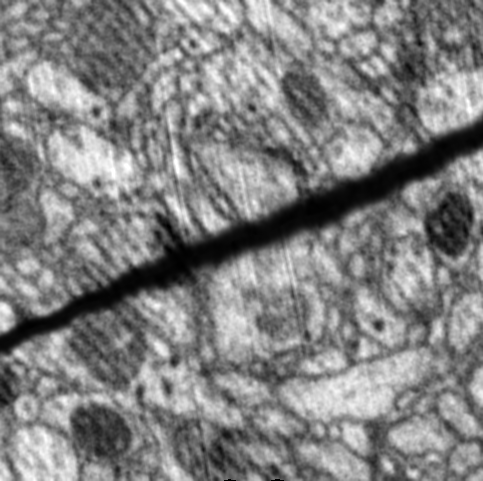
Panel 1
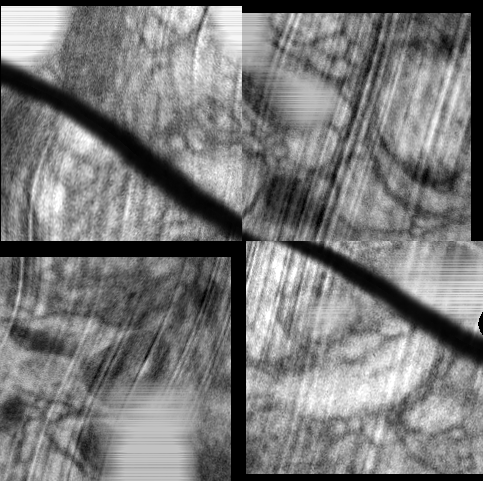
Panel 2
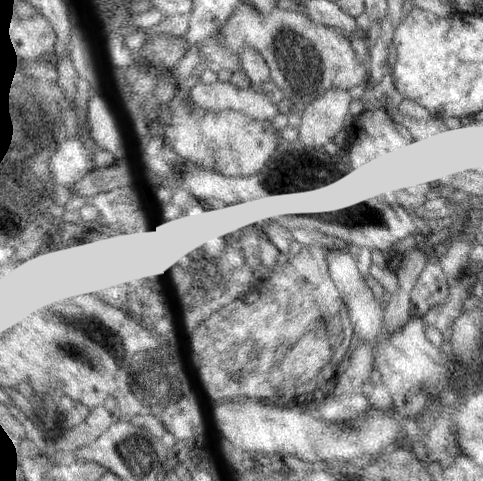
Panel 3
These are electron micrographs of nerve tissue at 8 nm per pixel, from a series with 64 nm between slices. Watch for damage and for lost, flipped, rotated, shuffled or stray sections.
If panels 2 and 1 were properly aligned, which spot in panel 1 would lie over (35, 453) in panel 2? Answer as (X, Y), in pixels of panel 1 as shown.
(26, 433)

